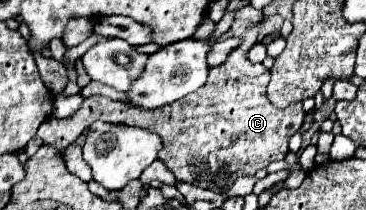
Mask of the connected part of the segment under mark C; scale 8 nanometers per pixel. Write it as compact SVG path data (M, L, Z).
M265 19L247 27L241 35L241 45L229 53L227 61L219 67L211 67L207 83L199 87L199 91L185 95L181 101L167 107L145 109L131 107L123 101L111 101L107 97L87 97L73 117L45 119L37 135L43 139L43 145L65 149L95 121L143 127L161 135L163 149L159 151L159 159L177 177L177 181L225 191L235 177L253 175L259 169L265 169L271 161L281 161L289 151L289 137L305 119L301 103L291 103L287 109L277 109L269 103L265 93L269 71L263 63L251 63L247 57L249 49L257 43L263 23Z

